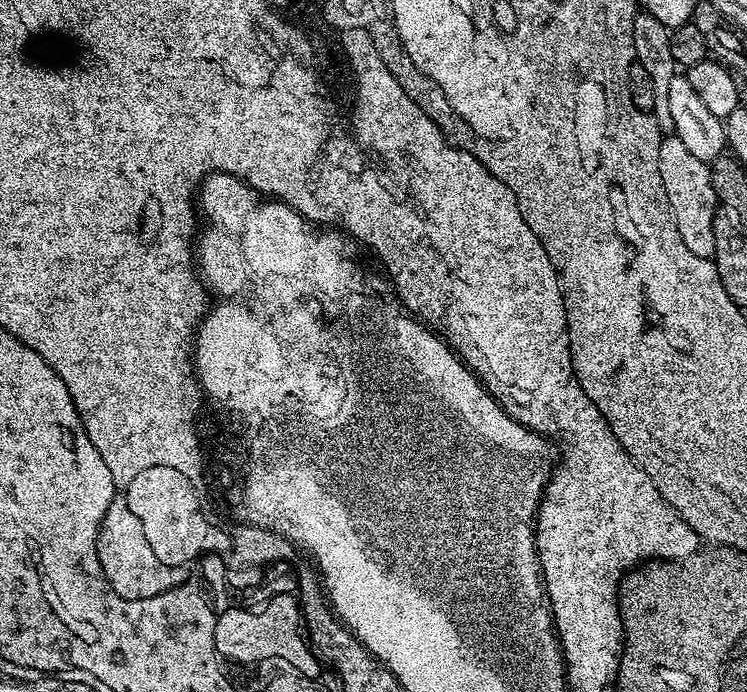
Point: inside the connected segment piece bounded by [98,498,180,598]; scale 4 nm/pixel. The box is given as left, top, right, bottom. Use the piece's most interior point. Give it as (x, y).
(130, 565)

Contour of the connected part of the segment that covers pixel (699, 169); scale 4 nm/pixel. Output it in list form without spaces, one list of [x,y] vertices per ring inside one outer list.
[[[675,134],[665,135],[661,139],[658,174],[662,174],[662,186],[666,186],[672,217],[678,226],[678,234],[682,234],[682,242],[686,242],[686,247],[703,260],[714,257],[714,218],[718,214],[714,186],[710,182],[711,173],[711,167],[705,161],[694,158],[694,154],[686,150],[685,144]]]

